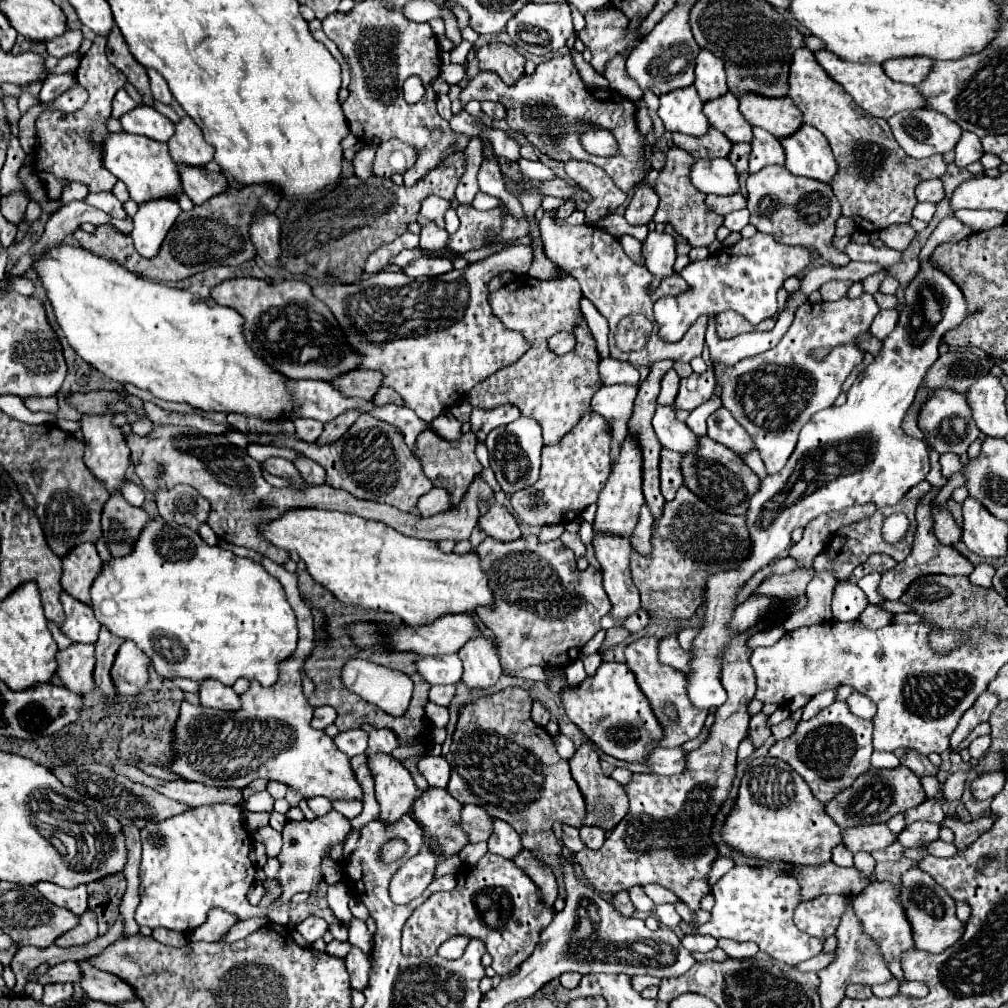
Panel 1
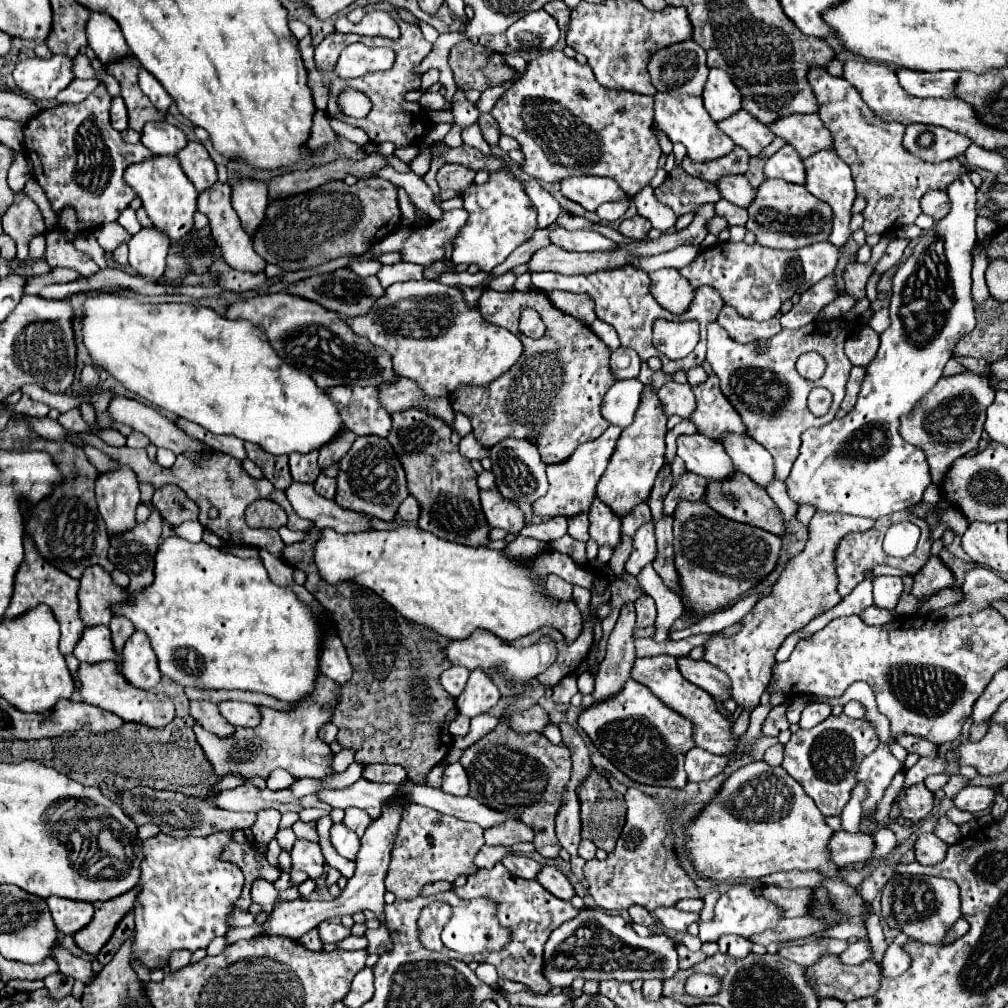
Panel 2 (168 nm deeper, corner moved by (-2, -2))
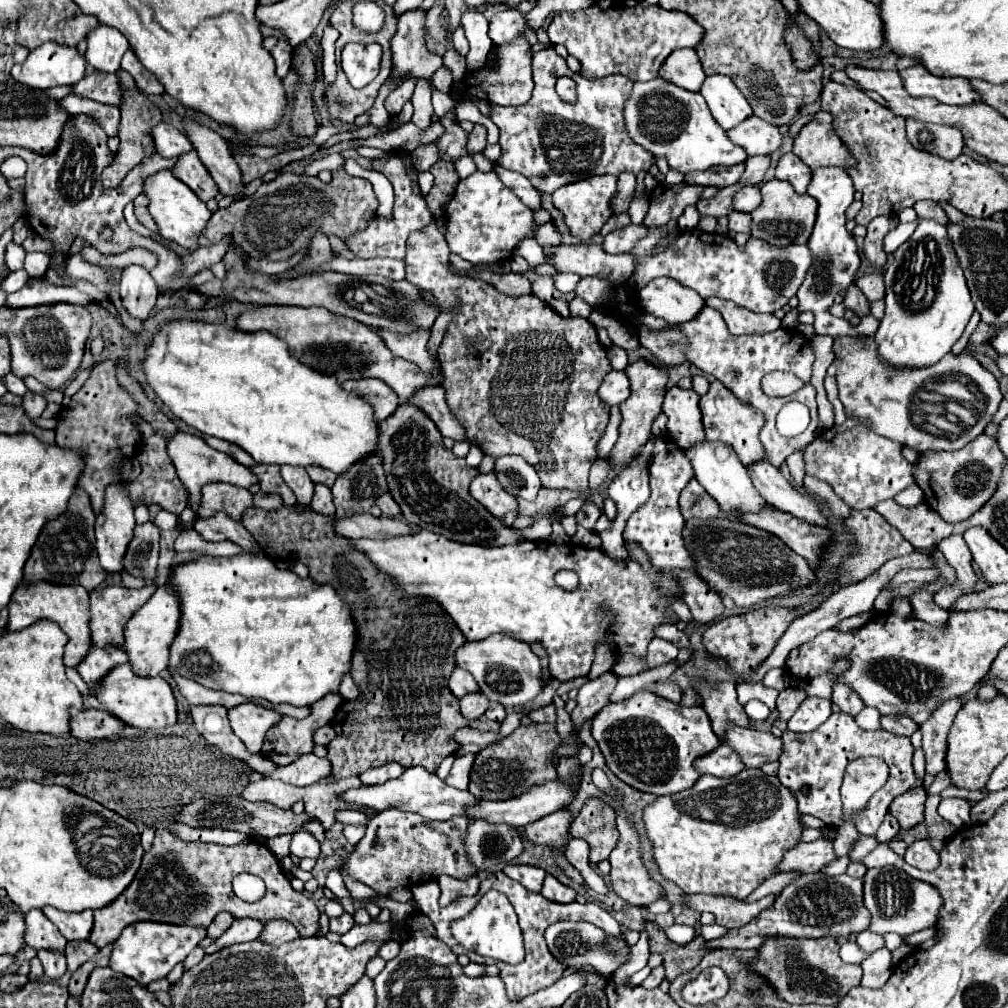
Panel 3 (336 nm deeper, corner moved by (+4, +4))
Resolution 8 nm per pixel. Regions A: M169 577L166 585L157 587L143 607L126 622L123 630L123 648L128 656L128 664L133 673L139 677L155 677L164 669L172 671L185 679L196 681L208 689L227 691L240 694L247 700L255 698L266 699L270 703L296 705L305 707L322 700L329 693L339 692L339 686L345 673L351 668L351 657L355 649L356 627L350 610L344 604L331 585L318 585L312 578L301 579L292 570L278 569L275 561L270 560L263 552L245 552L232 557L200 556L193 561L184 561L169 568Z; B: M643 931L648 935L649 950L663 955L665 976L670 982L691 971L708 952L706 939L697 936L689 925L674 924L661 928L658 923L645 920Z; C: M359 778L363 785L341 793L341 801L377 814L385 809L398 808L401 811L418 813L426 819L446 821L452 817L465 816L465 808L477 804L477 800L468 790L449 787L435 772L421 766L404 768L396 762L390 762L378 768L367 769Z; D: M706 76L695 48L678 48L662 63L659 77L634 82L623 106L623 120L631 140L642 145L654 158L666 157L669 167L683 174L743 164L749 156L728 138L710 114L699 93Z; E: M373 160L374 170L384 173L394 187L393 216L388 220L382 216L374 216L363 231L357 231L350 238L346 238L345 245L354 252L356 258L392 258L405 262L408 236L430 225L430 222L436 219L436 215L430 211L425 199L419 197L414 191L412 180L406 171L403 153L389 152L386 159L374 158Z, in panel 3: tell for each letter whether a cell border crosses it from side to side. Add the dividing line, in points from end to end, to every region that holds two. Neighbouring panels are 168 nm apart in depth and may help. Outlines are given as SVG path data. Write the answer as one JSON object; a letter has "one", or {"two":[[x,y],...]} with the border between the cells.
{"A":{"two":[[162,587],[174,593],[180,610],[177,629],[168,647],[166,663],[168,668]]},"B":{"two":[[663,928],[663,932],[671,940],[680,944],[684,944],[697,936]]},"C":{"two":[[405,768],[395,778],[390,778],[376,784],[363,785]]},"D":{"two":[[659,77],[688,90],[698,92]]},"E":"one"}

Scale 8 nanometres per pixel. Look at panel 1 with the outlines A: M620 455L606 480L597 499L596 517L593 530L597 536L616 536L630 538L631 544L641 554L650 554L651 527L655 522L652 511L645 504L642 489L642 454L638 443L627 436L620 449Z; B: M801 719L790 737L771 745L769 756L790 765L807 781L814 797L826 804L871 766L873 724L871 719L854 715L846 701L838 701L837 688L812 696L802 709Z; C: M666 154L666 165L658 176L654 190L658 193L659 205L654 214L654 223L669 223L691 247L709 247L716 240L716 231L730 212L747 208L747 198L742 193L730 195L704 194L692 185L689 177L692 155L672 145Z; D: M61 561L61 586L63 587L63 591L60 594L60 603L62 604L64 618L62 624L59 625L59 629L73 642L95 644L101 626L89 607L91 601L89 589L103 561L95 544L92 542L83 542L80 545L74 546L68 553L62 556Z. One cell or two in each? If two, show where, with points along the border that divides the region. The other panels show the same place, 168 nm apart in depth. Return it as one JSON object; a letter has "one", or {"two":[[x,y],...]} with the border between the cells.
{"A":{"two":[[644,504],[639,509],[637,522],[631,532],[631,537]]},"B":{"two":[[837,700],[809,719],[801,721]]},"C":{"two":[[707,194],[704,199],[705,206],[723,216]]},"D":{"two":[[63,590],[76,598],[88,604]]}}

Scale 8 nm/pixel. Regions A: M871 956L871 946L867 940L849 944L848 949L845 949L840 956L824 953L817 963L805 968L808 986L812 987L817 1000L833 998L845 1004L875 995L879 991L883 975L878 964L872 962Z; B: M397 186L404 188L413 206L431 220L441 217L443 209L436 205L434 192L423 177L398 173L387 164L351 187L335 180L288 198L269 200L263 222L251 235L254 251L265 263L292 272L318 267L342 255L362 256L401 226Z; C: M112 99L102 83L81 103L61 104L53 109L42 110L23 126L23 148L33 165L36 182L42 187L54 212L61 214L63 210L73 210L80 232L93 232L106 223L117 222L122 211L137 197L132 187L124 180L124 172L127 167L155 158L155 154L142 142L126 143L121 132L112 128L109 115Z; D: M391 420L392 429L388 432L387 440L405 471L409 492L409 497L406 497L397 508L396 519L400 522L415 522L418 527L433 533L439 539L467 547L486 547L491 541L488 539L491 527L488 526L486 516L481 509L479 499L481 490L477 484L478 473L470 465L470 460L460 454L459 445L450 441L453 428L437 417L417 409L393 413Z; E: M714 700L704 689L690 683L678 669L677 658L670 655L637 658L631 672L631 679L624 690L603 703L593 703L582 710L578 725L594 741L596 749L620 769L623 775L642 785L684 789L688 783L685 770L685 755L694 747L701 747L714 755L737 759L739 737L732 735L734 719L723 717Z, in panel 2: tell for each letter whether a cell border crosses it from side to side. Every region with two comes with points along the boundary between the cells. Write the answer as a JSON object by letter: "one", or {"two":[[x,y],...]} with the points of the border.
{"A":{"two":[[839,956],[839,960],[847,964],[857,964],[864,960],[870,960]]},"B":{"two":[[369,178],[383,177],[390,180],[396,186]]},"C":"one","D":{"two":[[409,496],[419,506],[417,522]]},"E":{"two":[[631,678],[647,686],[665,704],[691,722],[692,737],[697,746]]}}

